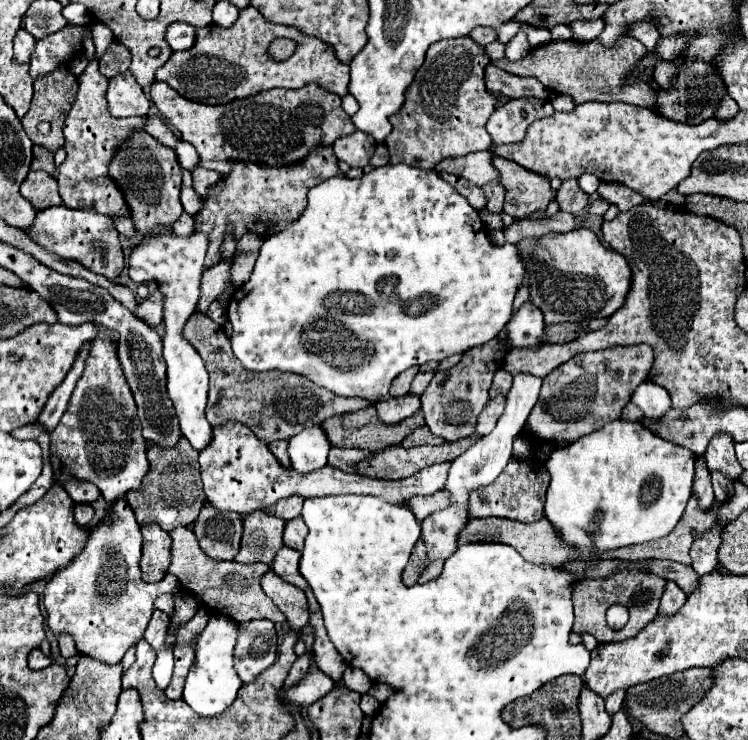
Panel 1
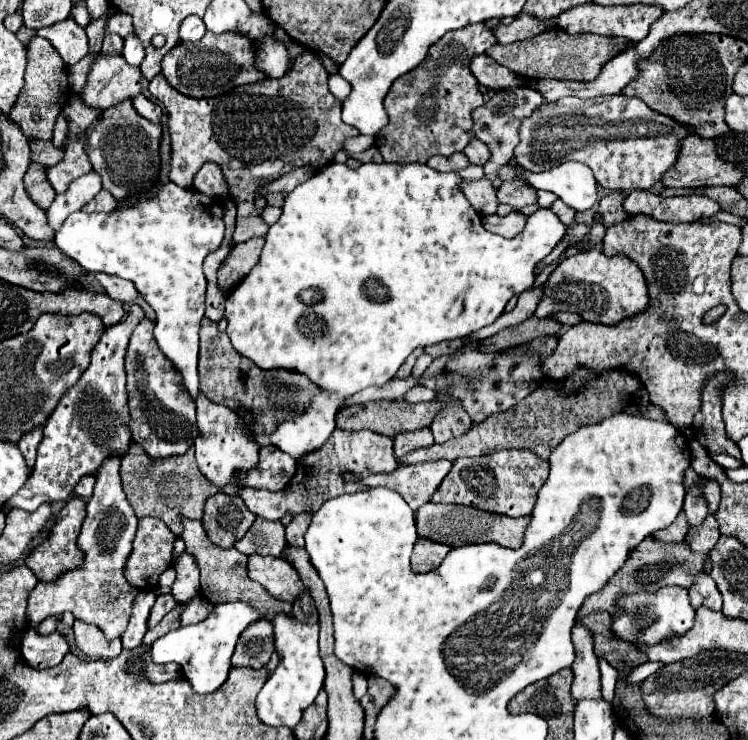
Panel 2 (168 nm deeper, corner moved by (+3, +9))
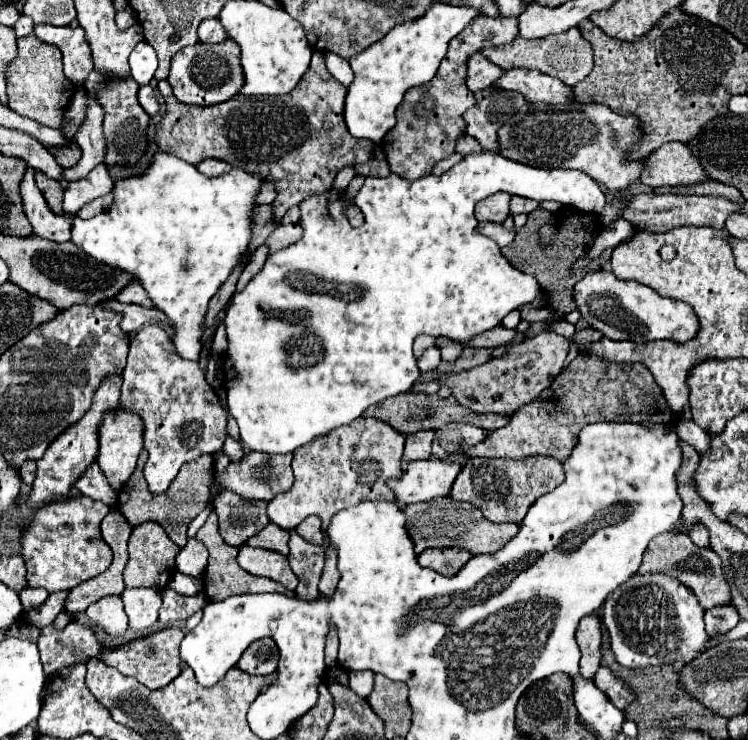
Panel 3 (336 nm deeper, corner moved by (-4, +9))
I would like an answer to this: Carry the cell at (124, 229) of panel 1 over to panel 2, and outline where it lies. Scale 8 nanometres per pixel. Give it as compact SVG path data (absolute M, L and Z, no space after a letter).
M101 189L101 191L97 193L97 197L83 207L83 211L87 211L87 213L95 213L95 211L99 211L99 213L109 213L109 211L115 211L115 209L117 209L117 201L115 201L113 195L111 195L109 191L105 191L105 189Z

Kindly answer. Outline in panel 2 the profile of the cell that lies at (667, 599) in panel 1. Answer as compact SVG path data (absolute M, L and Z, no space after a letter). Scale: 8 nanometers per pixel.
M677 585L661 587L657 593L647 595L647 601L633 601L633 595L627 595L619 601L619 605L625 609L625 613L613 617L613 633L631 643L659 643L671 635L683 635L693 627L695 609L689 603L687 591Z

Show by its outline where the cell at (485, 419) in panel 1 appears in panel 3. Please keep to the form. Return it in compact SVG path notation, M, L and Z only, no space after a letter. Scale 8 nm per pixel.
M592 327L578 329L572 339L566 339L556 333L540 333L532 339L524 339L522 343L512 345L512 349L506 351L500 359L492 359L480 367L474 367L474 369L468 369L468 371L462 371L456 375L448 375L448 377L432 377L432 375L424 373L420 377L420 383L438 379L442 385L452 389L452 395L456 397L456 401L460 405L464 405L476 413L512 415L514 411L518 411L522 405L534 401L544 389L548 389L552 385L552 381L564 367L564 359L570 351L570 345L576 343L578 351L582 351L582 349L588 349L590 343L600 341L602 337L604 335L600 331L594 331Z

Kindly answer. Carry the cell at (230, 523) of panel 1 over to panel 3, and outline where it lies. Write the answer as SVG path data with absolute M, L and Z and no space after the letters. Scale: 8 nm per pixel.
M232 491L216 495L214 511L220 519L220 535L232 547L244 545L252 535L260 533L270 523L264 501L244 499Z

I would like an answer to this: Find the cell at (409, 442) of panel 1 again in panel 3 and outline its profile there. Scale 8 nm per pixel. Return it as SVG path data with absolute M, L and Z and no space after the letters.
M418 431L406 437L406 449L404 449L404 457L402 457L402 471L406 471L410 461L416 459L430 459L432 457L432 439L434 439L434 431Z

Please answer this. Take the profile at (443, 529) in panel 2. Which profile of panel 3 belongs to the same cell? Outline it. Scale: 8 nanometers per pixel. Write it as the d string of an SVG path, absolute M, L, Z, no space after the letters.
M452 497L432 499L426 503L412 503L402 507L406 515L406 531L410 539L414 541L414 553L420 555L424 549L430 547L460 547L470 551L472 555L482 553L494 553L500 547L504 547L506 541L510 541L518 533L516 523L492 523L484 519L484 515L470 503L454 501Z

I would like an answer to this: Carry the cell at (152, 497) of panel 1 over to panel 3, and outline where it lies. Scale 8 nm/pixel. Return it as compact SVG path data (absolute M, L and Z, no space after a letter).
M146 449L140 453L138 457L138 465L132 473L132 477L128 479L128 483L124 483L124 487L118 493L118 511L130 521L130 525L142 525L144 521L154 521L160 523L164 527L164 531L168 533L168 537L178 545L184 547L188 537L188 525L192 523L192 519L204 511L206 503L208 503L208 491L210 491L210 483L212 483L212 469L214 469L214 459L212 455L202 455L200 459L188 461L184 463L184 467L180 467L180 473L176 475L176 479L172 481L170 489L164 495L152 495L146 487L146 479L144 479L143 468L144 463L148 459Z

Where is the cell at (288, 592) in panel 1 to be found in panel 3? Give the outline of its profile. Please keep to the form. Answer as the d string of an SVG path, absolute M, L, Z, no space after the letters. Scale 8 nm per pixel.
M242 545L238 551L238 563L244 571L258 577L268 577L278 583L282 583L288 589L296 589L298 579L292 573L288 559L276 551L268 549L252 549L248 545Z

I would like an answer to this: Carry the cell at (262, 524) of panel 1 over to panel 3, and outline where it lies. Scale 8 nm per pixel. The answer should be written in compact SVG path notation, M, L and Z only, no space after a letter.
M270 523L258 535L254 535L252 539L248 539L248 545L250 547L262 547L262 549L270 549L270 551L278 551L282 555L288 555L288 539L290 539L290 533L288 531L284 531L278 525Z

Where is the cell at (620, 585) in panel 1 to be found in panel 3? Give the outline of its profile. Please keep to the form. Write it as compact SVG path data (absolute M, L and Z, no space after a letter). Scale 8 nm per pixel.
M668 531L664 535L658 535L656 539L652 539L638 573L640 575L644 575L644 573L666 573L670 577L678 577L686 587L690 587L696 593L700 605L706 611L712 607L730 603L730 591L728 591L728 583L724 579L724 571L720 567L720 557L710 547L706 547L706 549L696 547L686 533Z

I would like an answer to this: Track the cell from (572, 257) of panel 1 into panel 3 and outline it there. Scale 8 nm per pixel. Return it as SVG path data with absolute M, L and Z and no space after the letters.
M606 271L588 273L582 281L578 281L574 287L574 301L588 325L602 331L604 337L612 341L648 343L656 339L670 339L686 343L694 339L700 327L690 305L662 297L638 281L620 281Z

